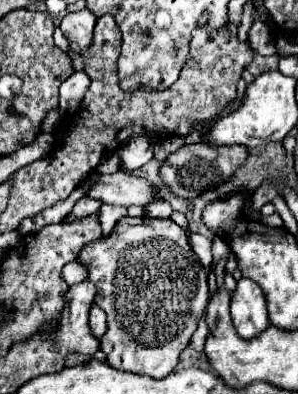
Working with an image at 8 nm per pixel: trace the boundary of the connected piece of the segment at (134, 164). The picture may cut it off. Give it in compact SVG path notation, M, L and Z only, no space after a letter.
M134 136L118 148L118 156L122 160L122 168L132 172L152 158L152 140L148 136Z

